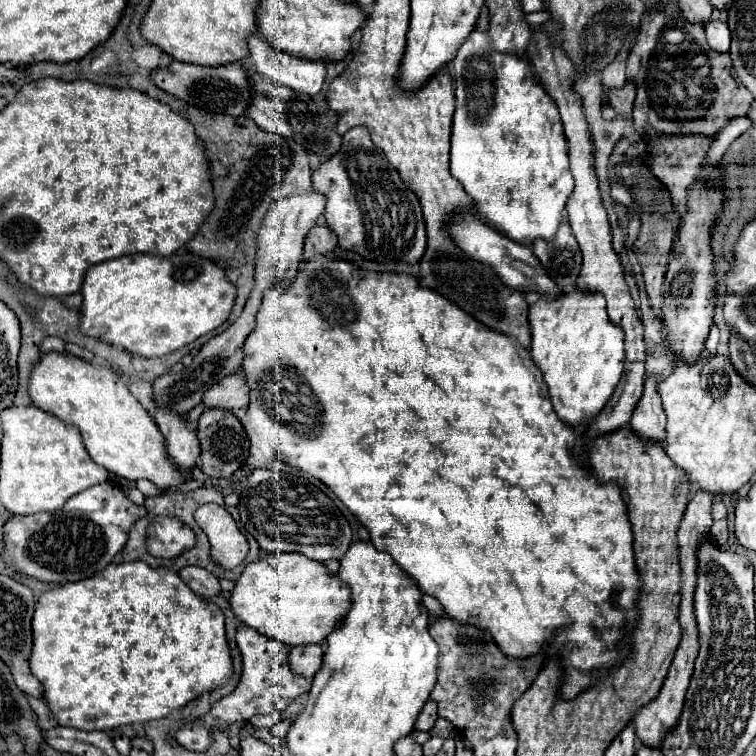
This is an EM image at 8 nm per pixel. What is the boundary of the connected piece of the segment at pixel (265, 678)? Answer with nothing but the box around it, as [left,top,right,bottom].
[175,625,311,751]

